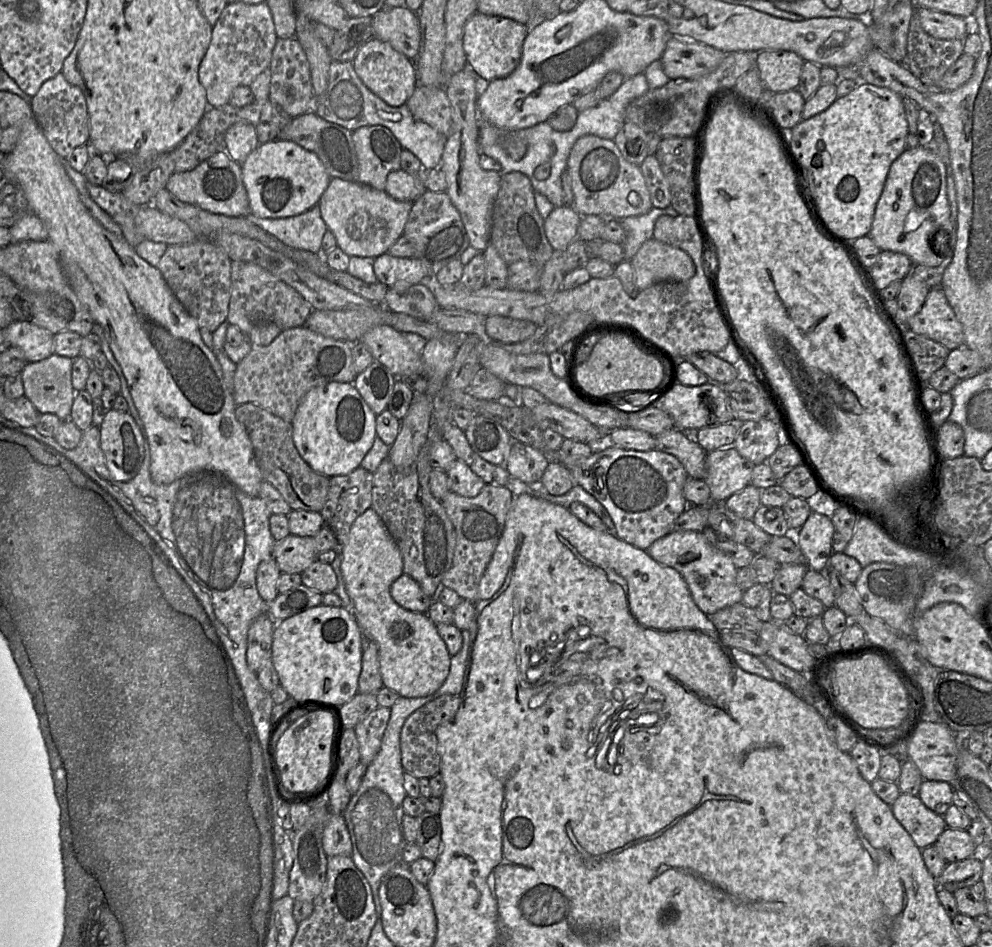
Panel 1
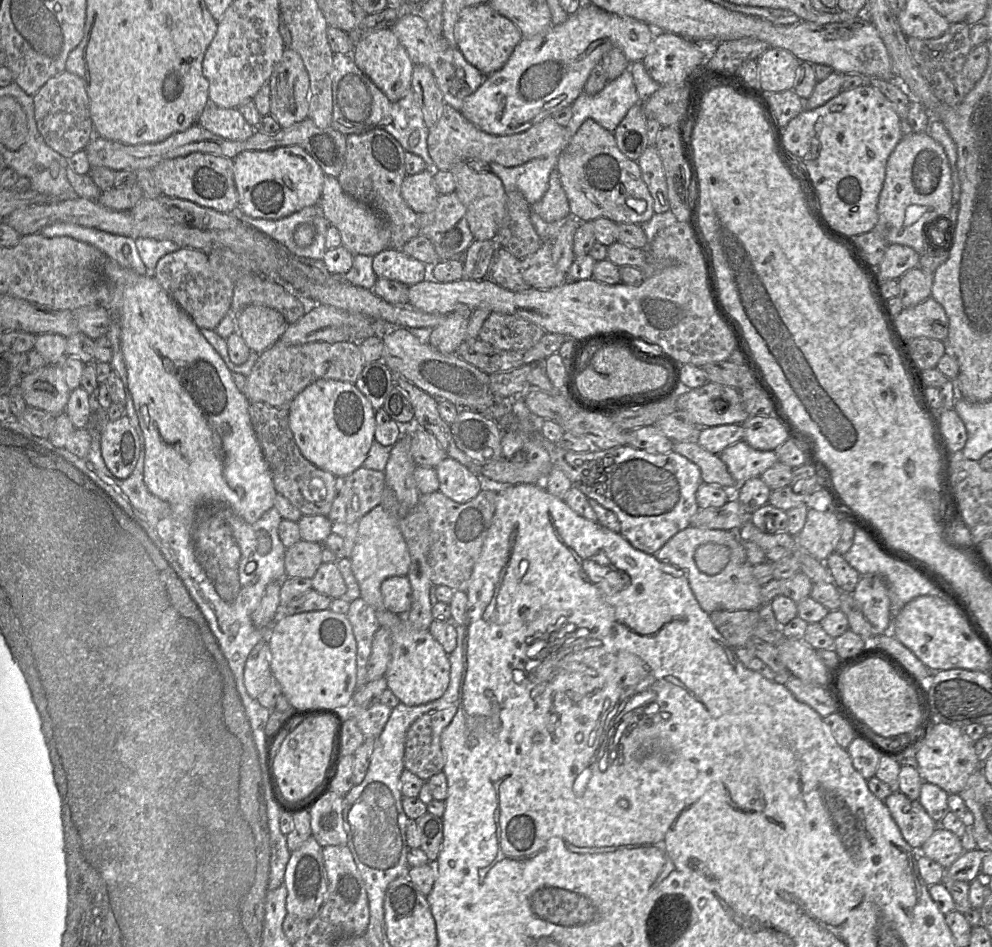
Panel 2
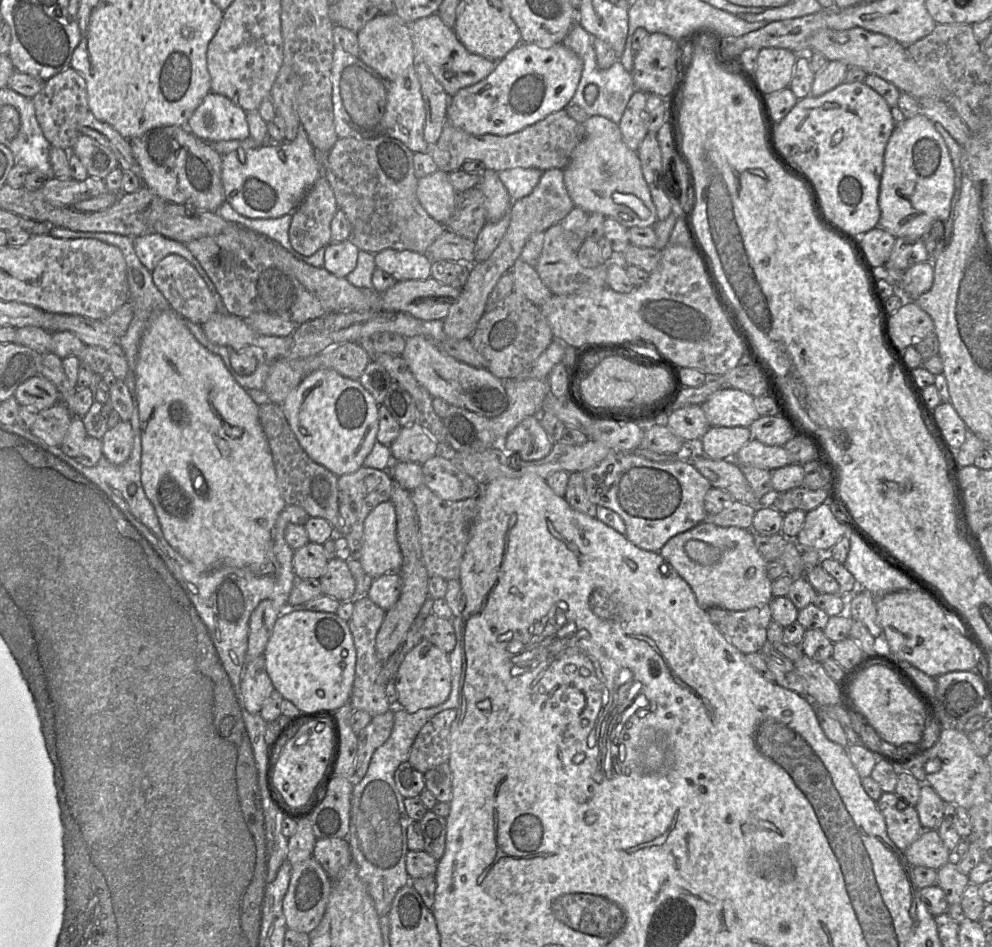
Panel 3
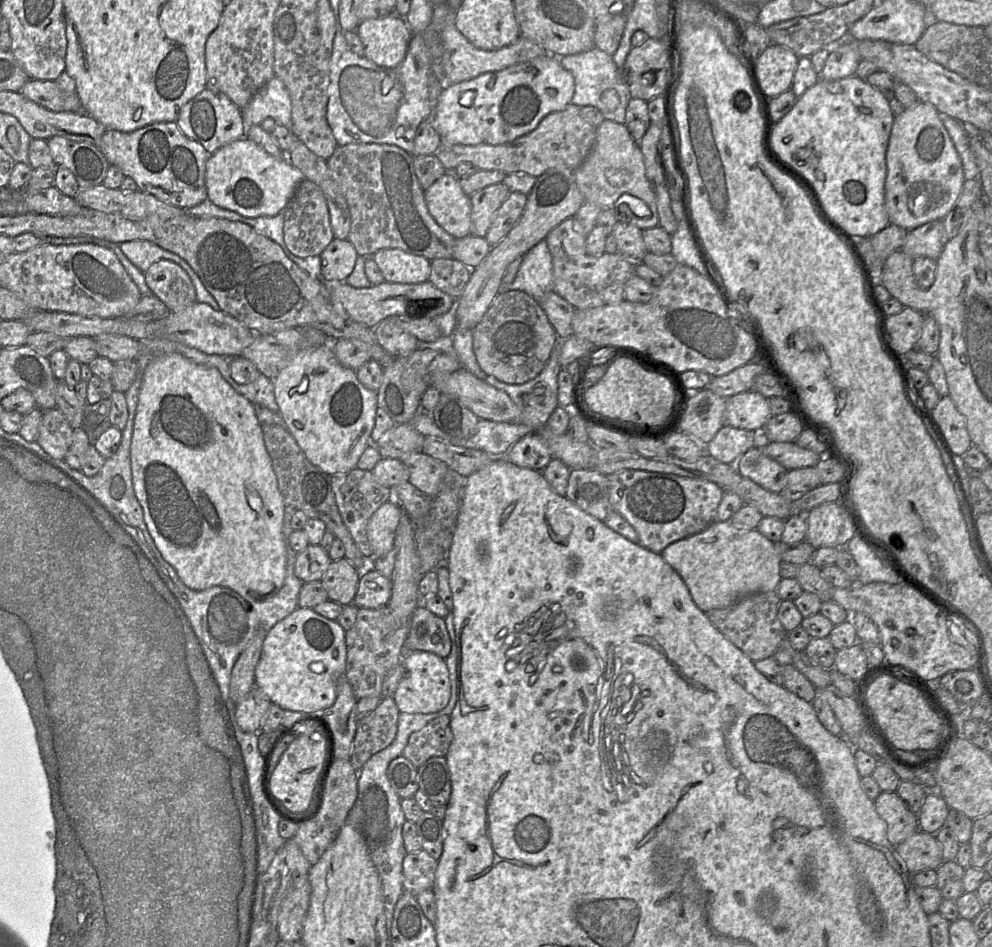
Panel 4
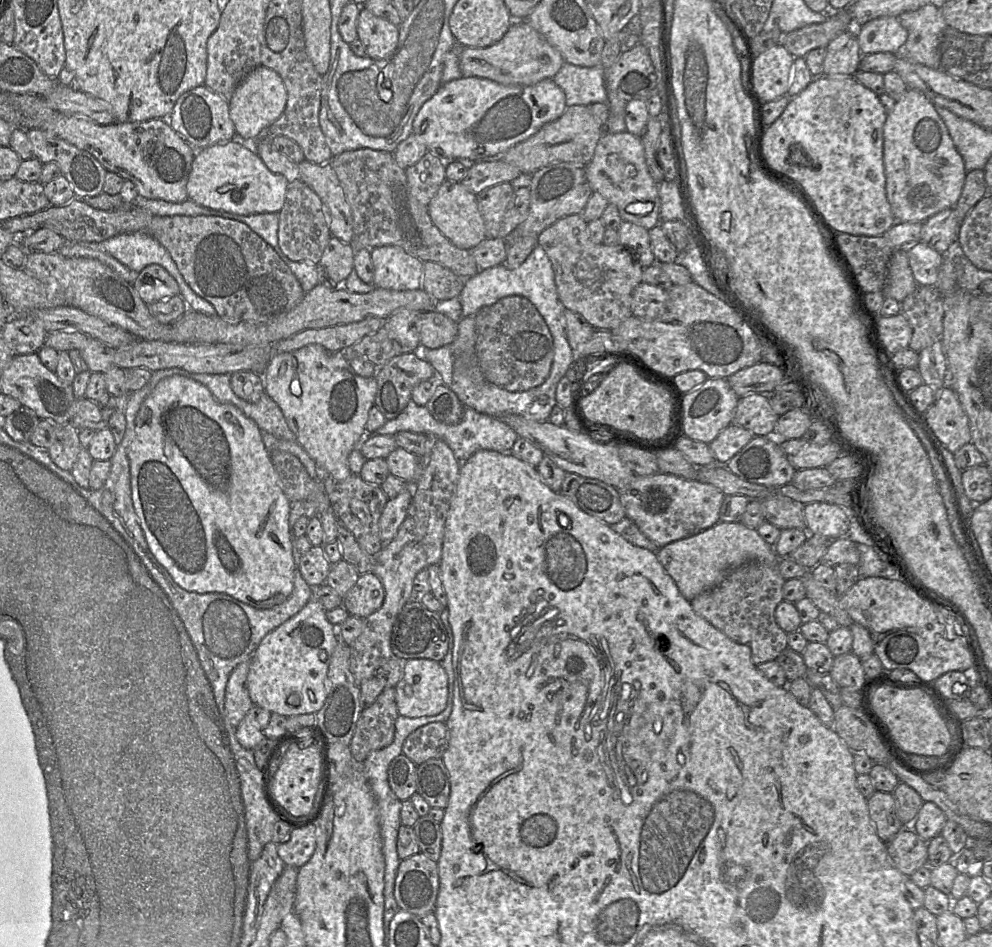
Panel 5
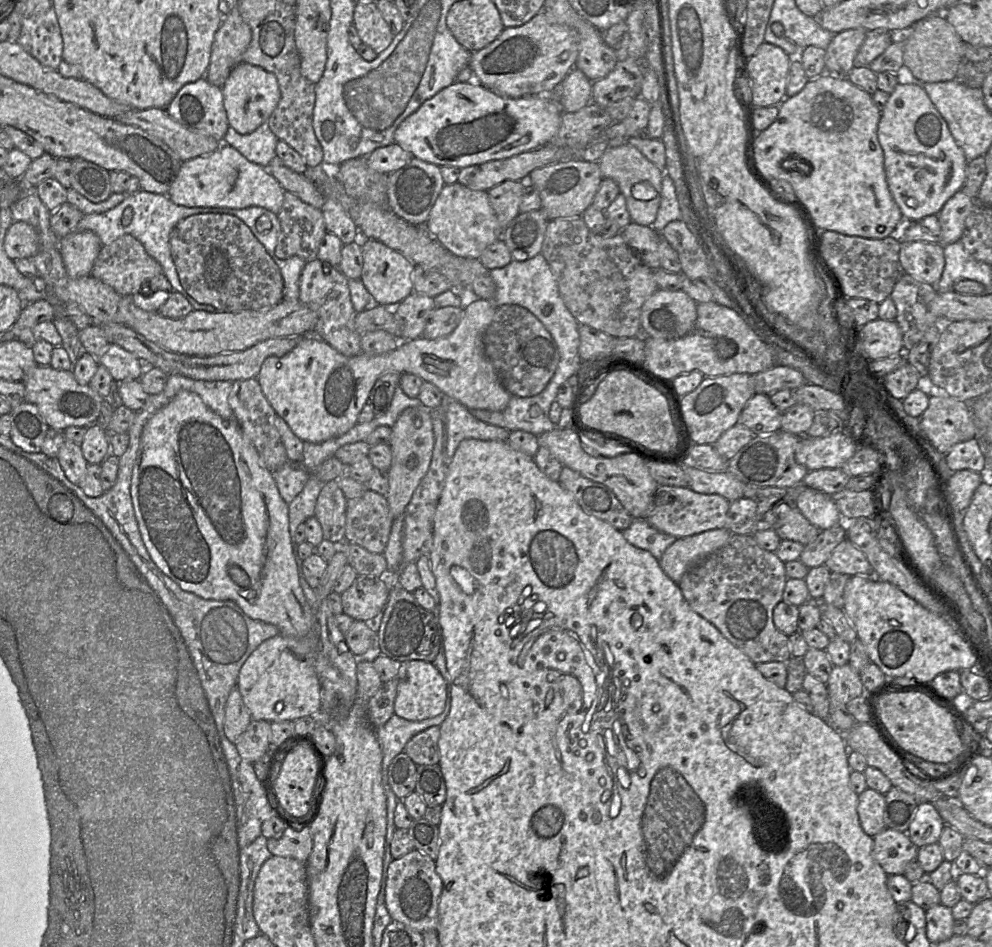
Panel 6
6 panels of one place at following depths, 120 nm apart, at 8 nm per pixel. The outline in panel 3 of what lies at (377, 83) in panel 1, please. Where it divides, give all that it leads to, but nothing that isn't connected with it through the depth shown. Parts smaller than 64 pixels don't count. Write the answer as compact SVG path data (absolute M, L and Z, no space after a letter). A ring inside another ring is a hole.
M394 12L379 13L364 25L357 36L359 42L358 57L387 79L394 80L416 63L410 24Z

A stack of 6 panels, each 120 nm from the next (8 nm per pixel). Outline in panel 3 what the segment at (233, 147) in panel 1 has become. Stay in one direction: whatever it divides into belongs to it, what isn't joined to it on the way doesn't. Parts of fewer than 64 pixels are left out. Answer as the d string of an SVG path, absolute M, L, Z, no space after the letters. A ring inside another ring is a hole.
M210 91L186 127L207 143L244 140L250 136L247 112L229 98Z

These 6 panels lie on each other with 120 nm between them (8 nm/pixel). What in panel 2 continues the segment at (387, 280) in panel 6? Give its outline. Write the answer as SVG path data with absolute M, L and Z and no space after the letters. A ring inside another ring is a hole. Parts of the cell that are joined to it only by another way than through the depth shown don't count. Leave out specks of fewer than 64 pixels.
M386 249L373 257L373 270L378 278L411 286L424 280L426 265L401 249Z

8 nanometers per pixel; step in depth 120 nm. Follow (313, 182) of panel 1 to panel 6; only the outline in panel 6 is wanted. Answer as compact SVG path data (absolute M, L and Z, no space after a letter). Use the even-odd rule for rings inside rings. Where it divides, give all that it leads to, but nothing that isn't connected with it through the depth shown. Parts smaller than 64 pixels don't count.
M244 62L231 70L221 89L229 126L240 134L249 134L268 121L281 98L280 87L275 74L259 66ZM223 143L210 154L182 162L167 196L173 203L185 207L243 209L258 206L278 214L285 192L279 181L265 167L250 162L238 150Z

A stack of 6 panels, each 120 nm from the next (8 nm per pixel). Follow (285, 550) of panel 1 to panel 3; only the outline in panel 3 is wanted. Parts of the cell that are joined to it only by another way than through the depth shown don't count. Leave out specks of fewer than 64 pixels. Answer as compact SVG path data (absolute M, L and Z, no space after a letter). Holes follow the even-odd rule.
M308 542L293 553L293 571L296 579L319 579L327 566L323 544Z

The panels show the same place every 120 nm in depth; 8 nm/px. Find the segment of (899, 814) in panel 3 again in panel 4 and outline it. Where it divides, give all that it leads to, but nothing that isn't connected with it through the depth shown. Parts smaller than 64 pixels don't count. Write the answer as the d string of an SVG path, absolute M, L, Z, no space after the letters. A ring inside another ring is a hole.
M881 792L874 800L874 806L886 823L887 838L892 846L918 830L917 813L911 812L896 792Z

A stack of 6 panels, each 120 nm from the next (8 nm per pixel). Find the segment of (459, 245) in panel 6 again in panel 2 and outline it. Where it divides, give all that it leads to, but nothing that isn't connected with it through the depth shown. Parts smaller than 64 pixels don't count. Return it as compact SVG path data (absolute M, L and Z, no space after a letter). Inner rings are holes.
M433 170L407 175L401 185L401 195L417 214L432 212L437 205L439 193L434 185Z

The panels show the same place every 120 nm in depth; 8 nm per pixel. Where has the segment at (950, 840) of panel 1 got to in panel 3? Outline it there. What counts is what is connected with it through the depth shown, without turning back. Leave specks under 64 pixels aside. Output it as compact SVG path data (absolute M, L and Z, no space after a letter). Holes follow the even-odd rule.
M923 829L904 854L912 867L923 866L936 871L951 861L951 852L945 847L936 829Z

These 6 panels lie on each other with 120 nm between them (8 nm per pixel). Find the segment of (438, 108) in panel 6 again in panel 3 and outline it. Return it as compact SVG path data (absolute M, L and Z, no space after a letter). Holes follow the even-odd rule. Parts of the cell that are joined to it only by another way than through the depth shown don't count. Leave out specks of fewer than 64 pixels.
M520 43L497 62L487 77L450 97L447 120L475 136L507 136L519 132L564 109L575 94L582 70L581 58L562 43L549 48Z

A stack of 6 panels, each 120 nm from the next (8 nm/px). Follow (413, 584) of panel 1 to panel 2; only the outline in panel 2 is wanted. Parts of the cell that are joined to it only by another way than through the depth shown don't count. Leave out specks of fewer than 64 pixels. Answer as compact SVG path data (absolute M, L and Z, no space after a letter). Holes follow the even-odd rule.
M393 576L381 584L381 594L385 607L400 616L408 614L412 603L412 589L406 576Z

